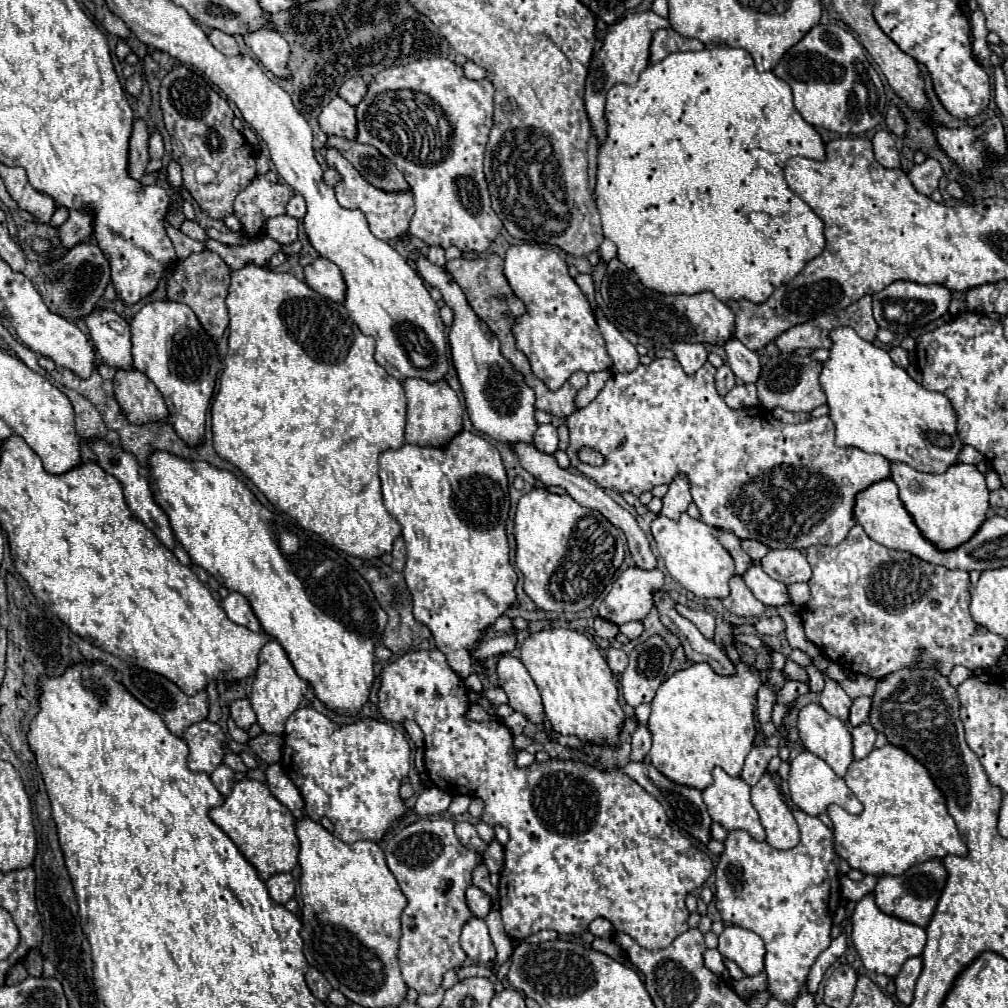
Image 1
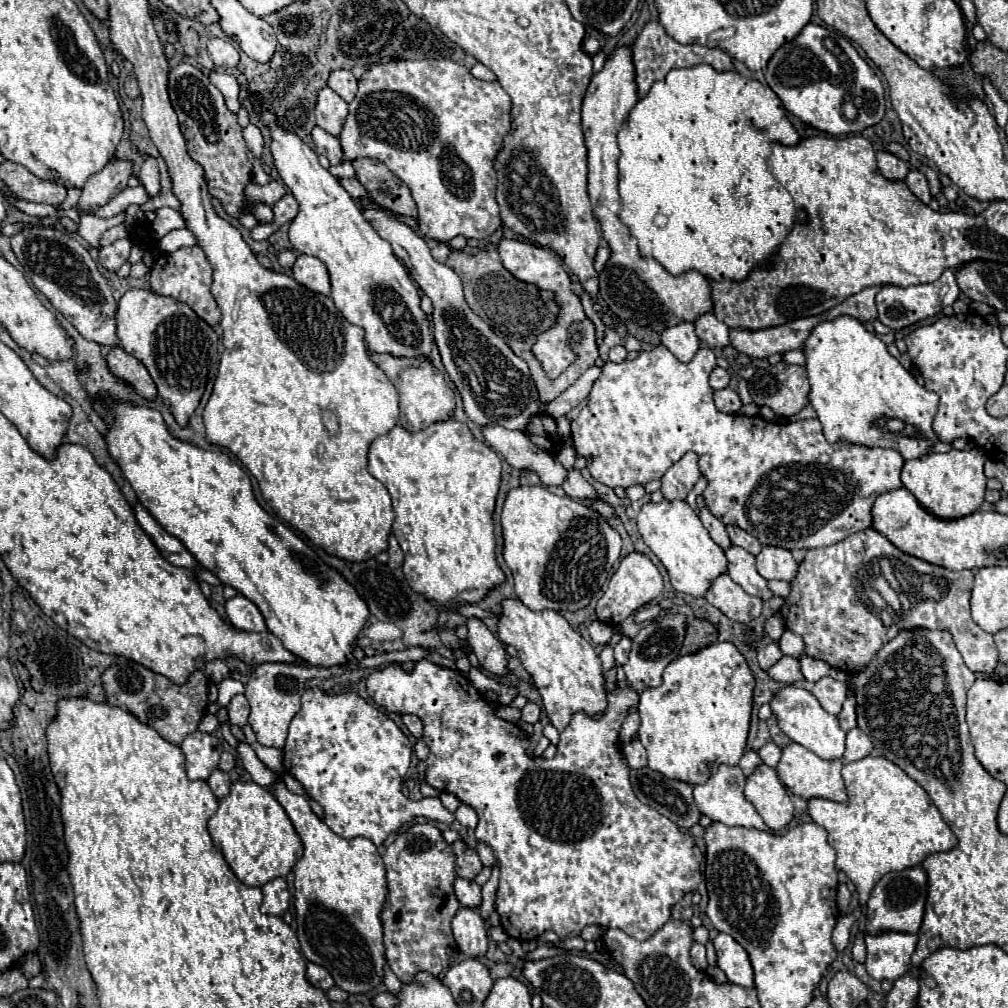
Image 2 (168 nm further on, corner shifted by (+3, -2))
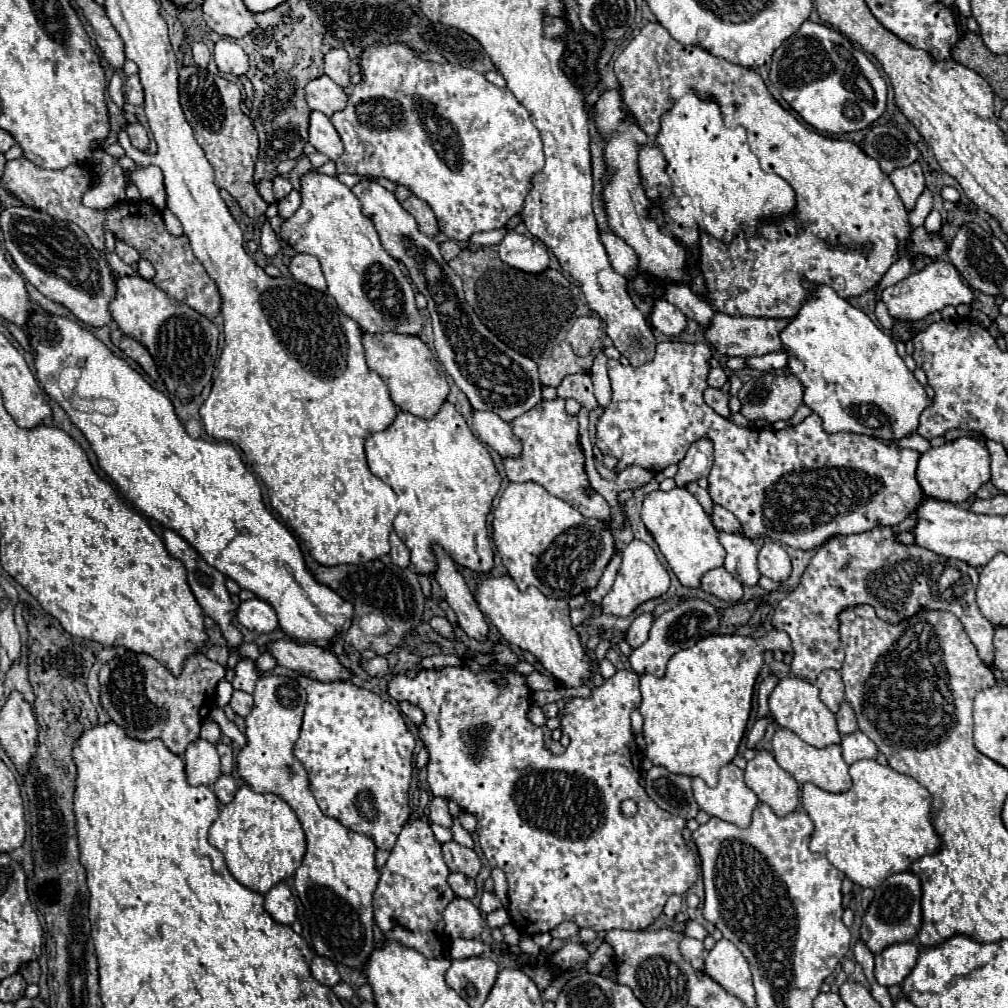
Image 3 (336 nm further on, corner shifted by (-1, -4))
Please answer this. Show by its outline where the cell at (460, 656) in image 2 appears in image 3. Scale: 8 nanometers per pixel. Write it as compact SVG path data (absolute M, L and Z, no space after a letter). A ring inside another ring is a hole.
M433 617L433 619L429 621L429 625L431 625L441 637L445 637L445 639L449 639L449 641L455 641L455 631L453 631L451 623L449 623L445 617Z

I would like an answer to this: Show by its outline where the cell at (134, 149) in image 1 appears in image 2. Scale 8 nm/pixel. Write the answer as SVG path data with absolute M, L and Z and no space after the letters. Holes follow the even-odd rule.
M117 159L111 165L105 165L99 173L91 175L83 187L79 207L83 213L95 213L97 207L109 203L119 191L127 187L127 179L131 177L133 167L125 159Z

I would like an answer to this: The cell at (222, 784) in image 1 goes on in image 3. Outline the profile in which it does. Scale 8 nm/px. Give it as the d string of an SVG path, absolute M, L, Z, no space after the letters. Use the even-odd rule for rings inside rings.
M221 775L217 779L217 783L213 785L213 791L215 791L215 795L217 795L217 799L221 803L231 803L231 799L237 793L237 783L235 783L235 779L231 775Z

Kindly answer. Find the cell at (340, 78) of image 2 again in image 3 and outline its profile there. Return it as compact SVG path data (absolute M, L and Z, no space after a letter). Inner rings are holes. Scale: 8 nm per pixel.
M331 49L325 55L325 75L331 77L339 87L347 89L351 85L351 77L349 77L349 55L343 49Z

